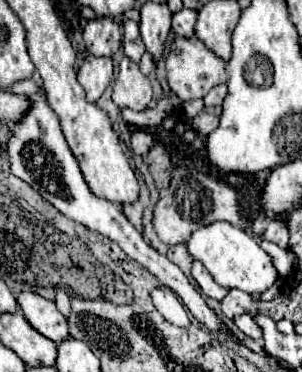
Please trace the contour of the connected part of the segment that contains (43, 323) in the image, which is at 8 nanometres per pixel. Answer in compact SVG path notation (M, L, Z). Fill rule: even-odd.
M19 292L17 304L25 320L45 338L53 342L61 342L69 336L65 316L55 308L53 300L47 300L37 292Z

